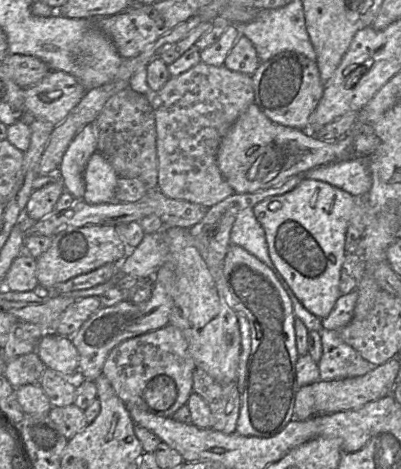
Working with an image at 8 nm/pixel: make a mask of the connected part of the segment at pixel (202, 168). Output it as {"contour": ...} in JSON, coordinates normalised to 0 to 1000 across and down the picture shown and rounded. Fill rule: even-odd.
{"contour":[[[496,132],[464,154],[424,164],[411,181],[377,205],[377,226],[387,241],[389,258],[389,311],[392,311],[392,335],[394,335],[394,401],[416,420],[439,426],[459,426],[476,433],[496,435],[524,443],[546,431],[556,429],[566,420],[581,416],[586,409],[579,399],[566,390],[556,373],[551,371],[541,343],[541,322],[554,294],[561,290],[574,271],[584,264],[599,243],[623,224],[633,220],[633,190],[628,162],[576,151],[556,141],[519,139],[506,132]]]}

